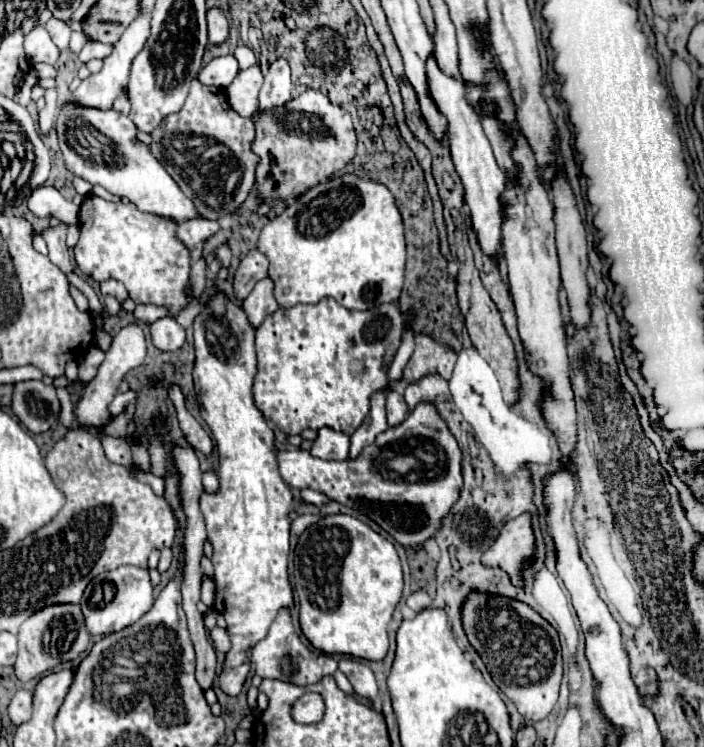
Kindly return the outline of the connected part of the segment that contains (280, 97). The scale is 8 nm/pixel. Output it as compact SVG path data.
M276 58L268 74L264 76L264 86L260 90L260 106L258 110L264 112L266 108L282 106L292 98L292 82L290 82L290 64L284 58Z

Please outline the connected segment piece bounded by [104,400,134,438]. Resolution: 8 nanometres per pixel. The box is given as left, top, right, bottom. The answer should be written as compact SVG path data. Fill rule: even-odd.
M134 400L128 404L128 410L126 412L114 416L114 420L104 428L104 434L126 438L126 424L128 424L130 418L134 418Z

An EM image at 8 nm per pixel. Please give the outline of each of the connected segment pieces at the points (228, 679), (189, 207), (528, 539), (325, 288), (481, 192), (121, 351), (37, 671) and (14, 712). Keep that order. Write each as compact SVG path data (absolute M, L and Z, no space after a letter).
M216 290L204 310L194 318L194 388L196 396L200 398L200 412L206 424L210 426L214 440L218 444L218 478L220 478L220 492L218 494L202 494L200 508L206 518L208 540L214 546L214 584L216 584L216 612L222 612L228 624L228 634L232 640L232 648L226 654L224 670L220 674L220 688L228 696L238 696L248 672L250 660L248 650L260 642L272 620L276 618L282 606L292 606L292 586L288 575L288 554L290 553L290 526L291 519L288 510L292 508L292 492L282 480L278 472L278 462L272 452L274 448L274 434L268 428L262 412L254 406L252 400L252 382L256 374L256 350L254 350L254 328L248 322L246 312L232 304L222 290Z
M64 104L56 120L56 130L64 162L72 174L106 188L110 194L118 192L116 196L128 198L142 212L176 220L176 224L200 216L194 202L152 156L150 148L136 138L136 126L128 116L116 110L94 110Z
M528 512L506 522L494 540L492 548L484 552L482 564L488 568L504 570L514 586L524 586L522 574L532 566L536 538L532 532L532 516Z
M356 174L338 176L302 194L262 228L258 250L270 260L268 274L276 284L274 294L282 308L318 304L322 298L332 296L348 310L372 310L384 302L396 302L404 286L406 242L400 210L396 208L392 192L384 184Z
M430 54L430 58L426 60L426 72L428 72L428 94L432 96L440 114L446 118L446 140L450 144L452 162L454 162L456 172L464 184L464 190L466 190L464 198L470 208L472 228L478 234L482 250L490 256L498 256L500 246L502 246L502 222L504 222L500 194L506 188L506 176L500 170L500 166L496 164L492 146L490 146L488 138L484 136L480 118L474 114L474 110L470 108L470 104L464 98L464 86L460 84L460 80L446 76L438 68L434 54Z
M136 322L124 326L114 336L114 342L112 342L110 350L106 352L106 358L100 364L98 374L94 376L94 380L90 380L90 384L86 386L86 392L84 392L82 400L78 402L78 408L74 410L74 414L78 416L78 422L80 424L86 424L86 426L102 426L102 424L106 424L112 418L110 412L108 412L108 404L116 396L118 384L122 382L124 374L128 374L132 368L136 368L136 366L140 366L144 362L144 356L146 356L146 338L144 338L142 326L136 324Z
M50 604L40 612L34 612L18 632L18 658L14 664L16 676L24 682L36 680L54 670L62 662L76 660L90 642L90 634L84 626L84 616L78 604Z
M18 690L8 706L8 716L14 726L20 726L32 716L32 690Z

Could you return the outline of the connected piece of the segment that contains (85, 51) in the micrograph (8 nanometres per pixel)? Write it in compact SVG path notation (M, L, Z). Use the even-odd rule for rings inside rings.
M90 42L90 44L86 44L86 46L82 48L82 52L78 54L78 58L80 58L80 62L88 62L88 60L92 60L92 58L104 58L104 56L108 56L110 50L112 50L110 44Z

